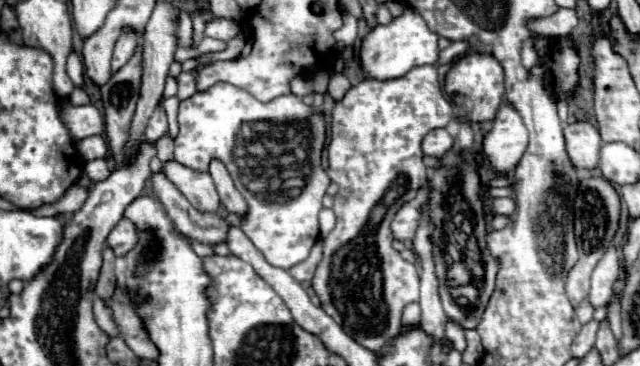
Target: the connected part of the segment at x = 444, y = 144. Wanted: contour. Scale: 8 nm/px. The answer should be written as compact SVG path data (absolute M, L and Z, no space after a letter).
M434 129L424 137L422 141L422 151L432 157L442 157L450 147L454 145L454 137L446 129Z

